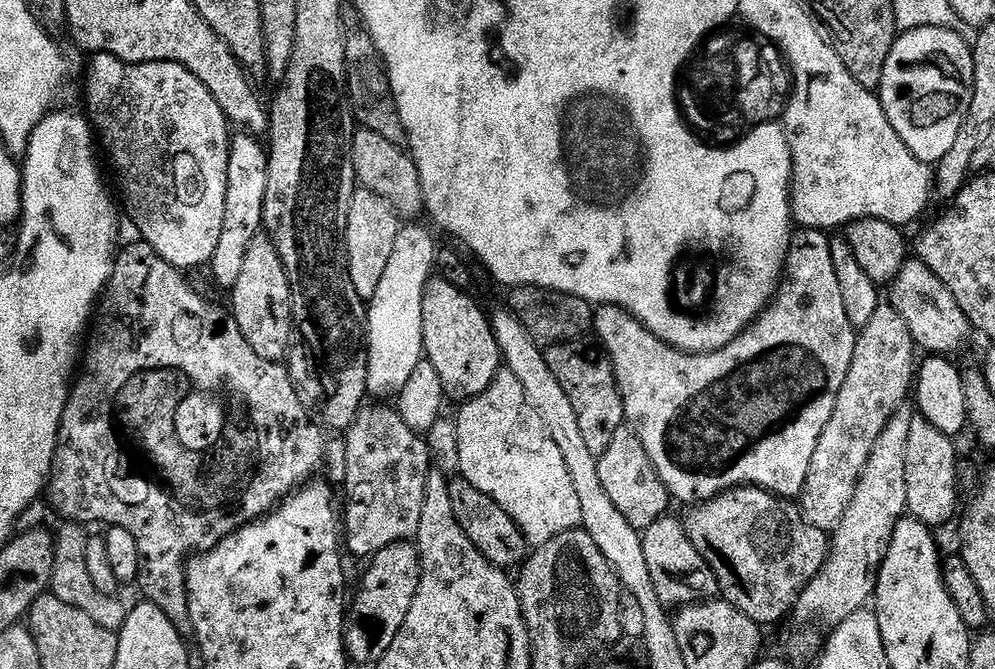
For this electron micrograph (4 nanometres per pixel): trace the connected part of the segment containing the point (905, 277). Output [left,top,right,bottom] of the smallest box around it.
[889,259,974,356]

